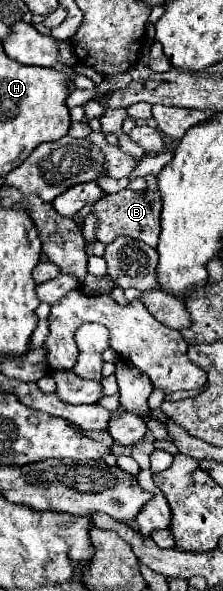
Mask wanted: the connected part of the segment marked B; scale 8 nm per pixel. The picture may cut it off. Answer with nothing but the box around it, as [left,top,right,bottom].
[92,189,162,247]

